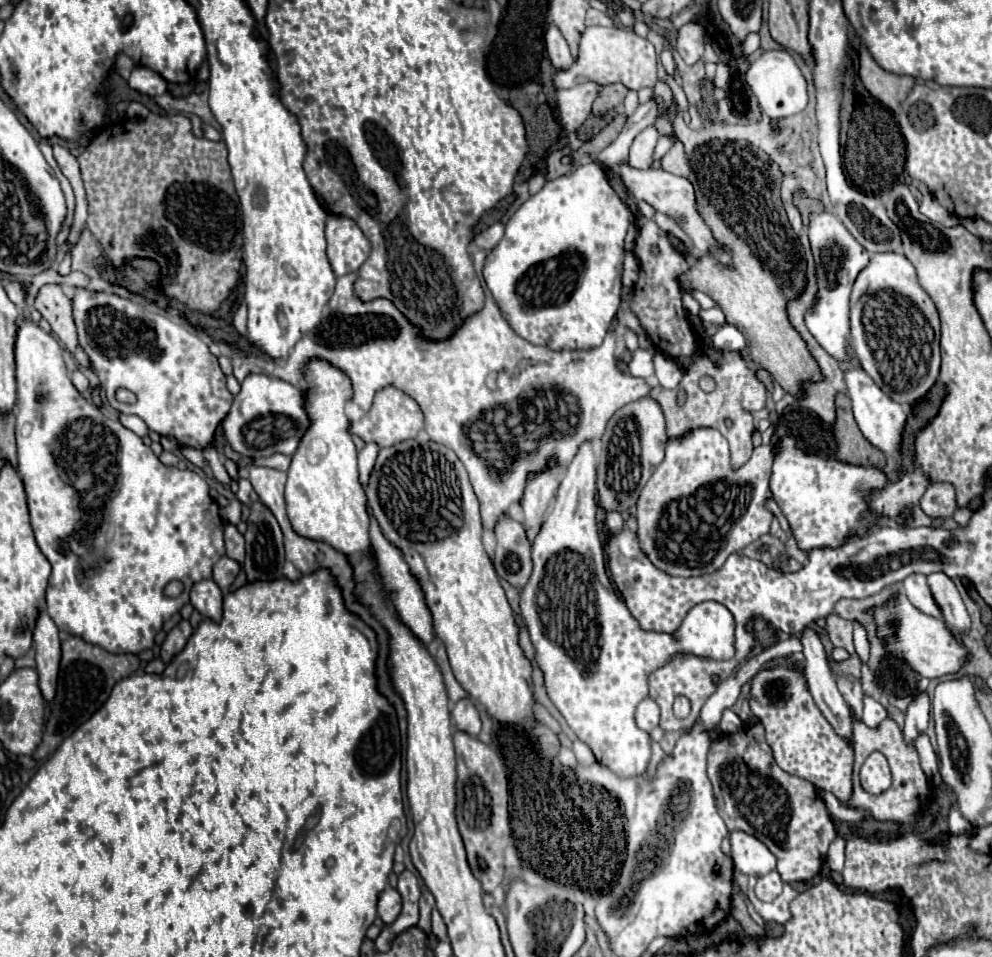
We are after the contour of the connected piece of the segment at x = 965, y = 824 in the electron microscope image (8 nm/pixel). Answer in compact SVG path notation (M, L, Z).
M955 808L948 814L948 831L954 835L970 834L973 826Z

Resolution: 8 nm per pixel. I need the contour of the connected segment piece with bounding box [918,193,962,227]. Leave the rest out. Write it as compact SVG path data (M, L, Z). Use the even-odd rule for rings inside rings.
M924 193L918 205L920 205L920 213L926 215L930 221L938 221L938 223L942 223L944 227L962 225L962 221L960 221L958 217L954 217L952 213L948 213L942 205L938 205L930 193Z

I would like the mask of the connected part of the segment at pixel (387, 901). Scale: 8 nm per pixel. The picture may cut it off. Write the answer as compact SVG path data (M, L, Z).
M386 887L378 897L378 915L384 923L392 923L402 911L402 899L394 887Z

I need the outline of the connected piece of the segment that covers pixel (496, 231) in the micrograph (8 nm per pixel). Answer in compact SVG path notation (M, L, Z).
M494 223L486 231L482 231L482 233L476 235L474 241L472 241L472 245L480 247L480 249L492 249L492 247L498 245L498 241L502 239L502 235L504 235L504 223Z

